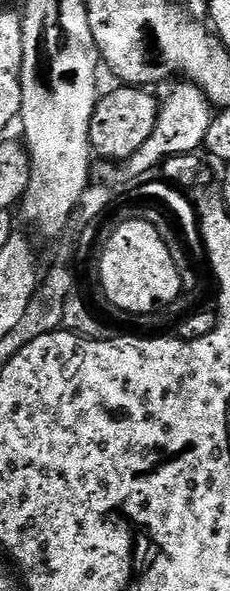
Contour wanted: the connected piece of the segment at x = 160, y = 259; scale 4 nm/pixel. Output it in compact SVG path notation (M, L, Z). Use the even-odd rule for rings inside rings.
M138 219L123 221L112 231L107 250L99 257L99 281L104 295L123 313L155 313L183 293L181 275L165 239L149 223Z

